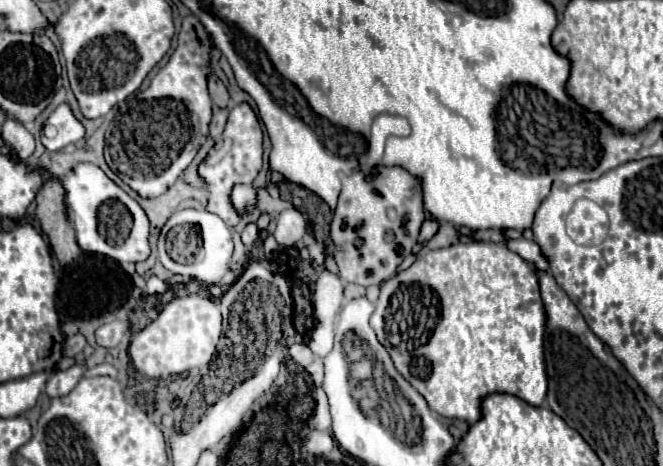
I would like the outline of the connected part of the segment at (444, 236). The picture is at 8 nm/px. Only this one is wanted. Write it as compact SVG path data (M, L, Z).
M439 222L439 230L427 242L427 246L431 250L435 250L435 248L447 248L447 246L451 246L455 242L459 242L459 230L453 224L449 224L449 222Z

